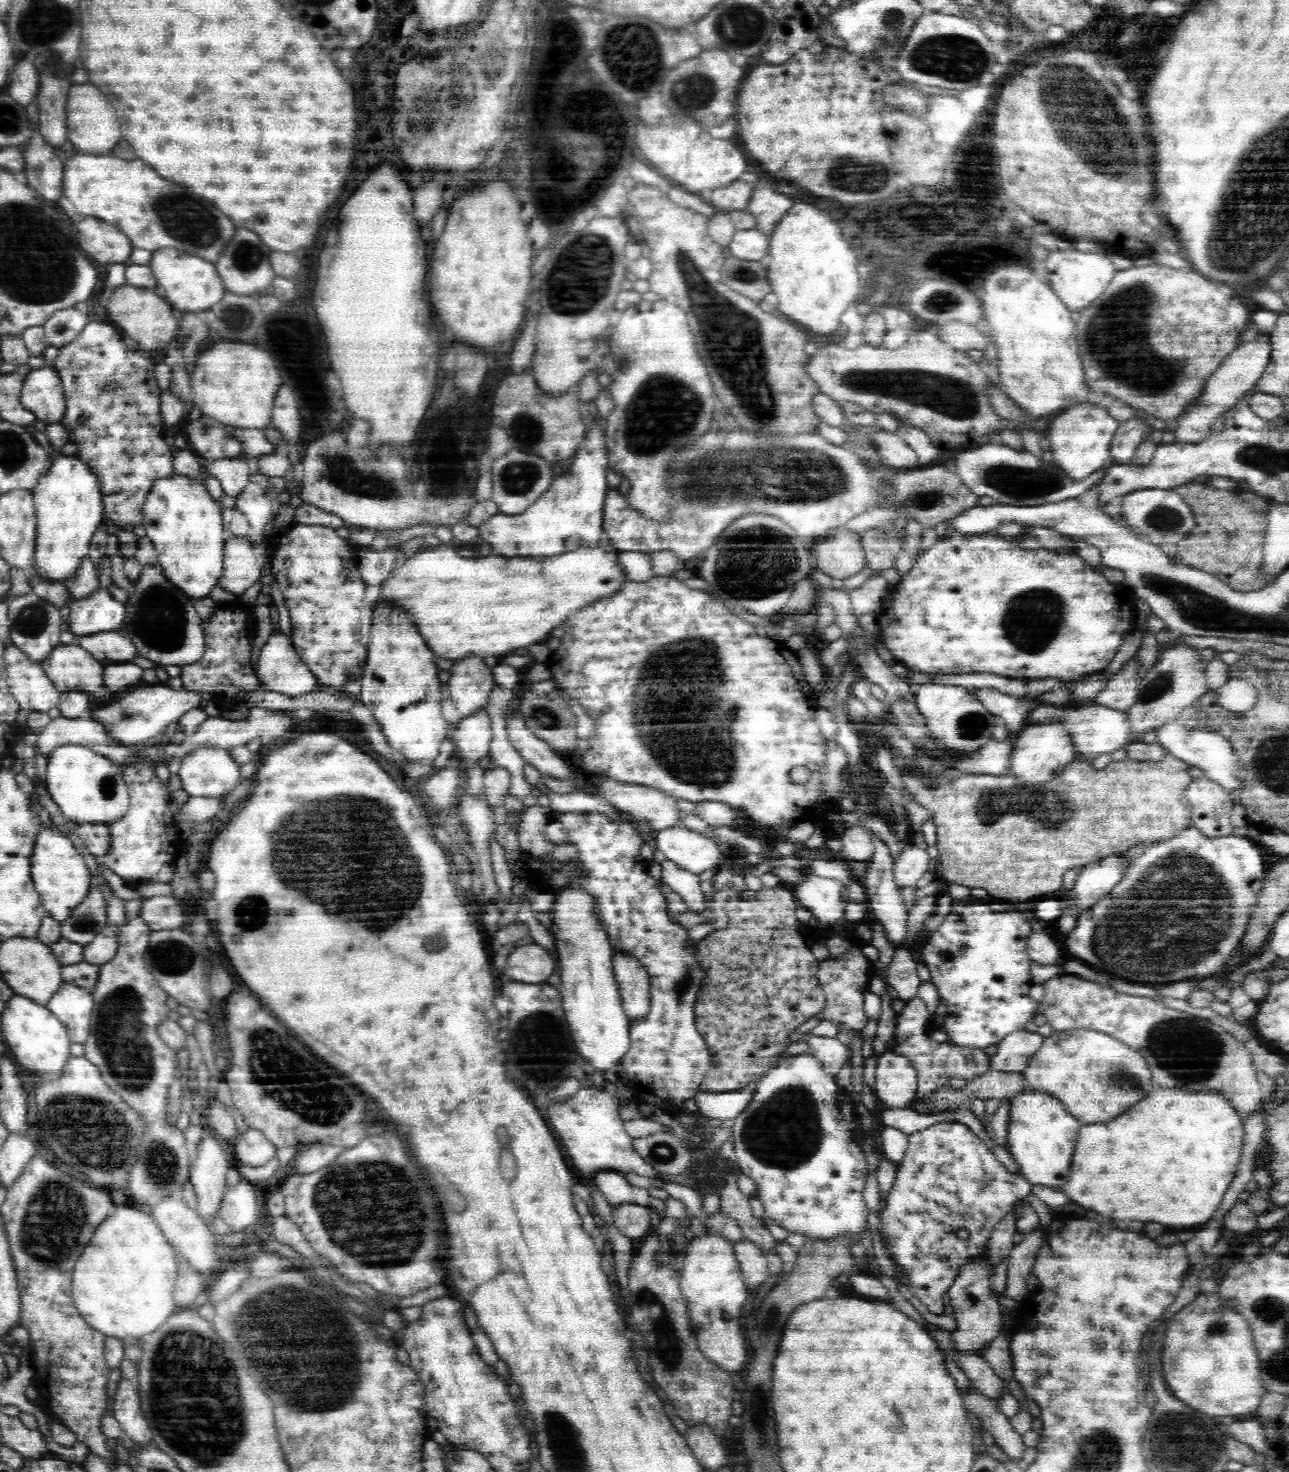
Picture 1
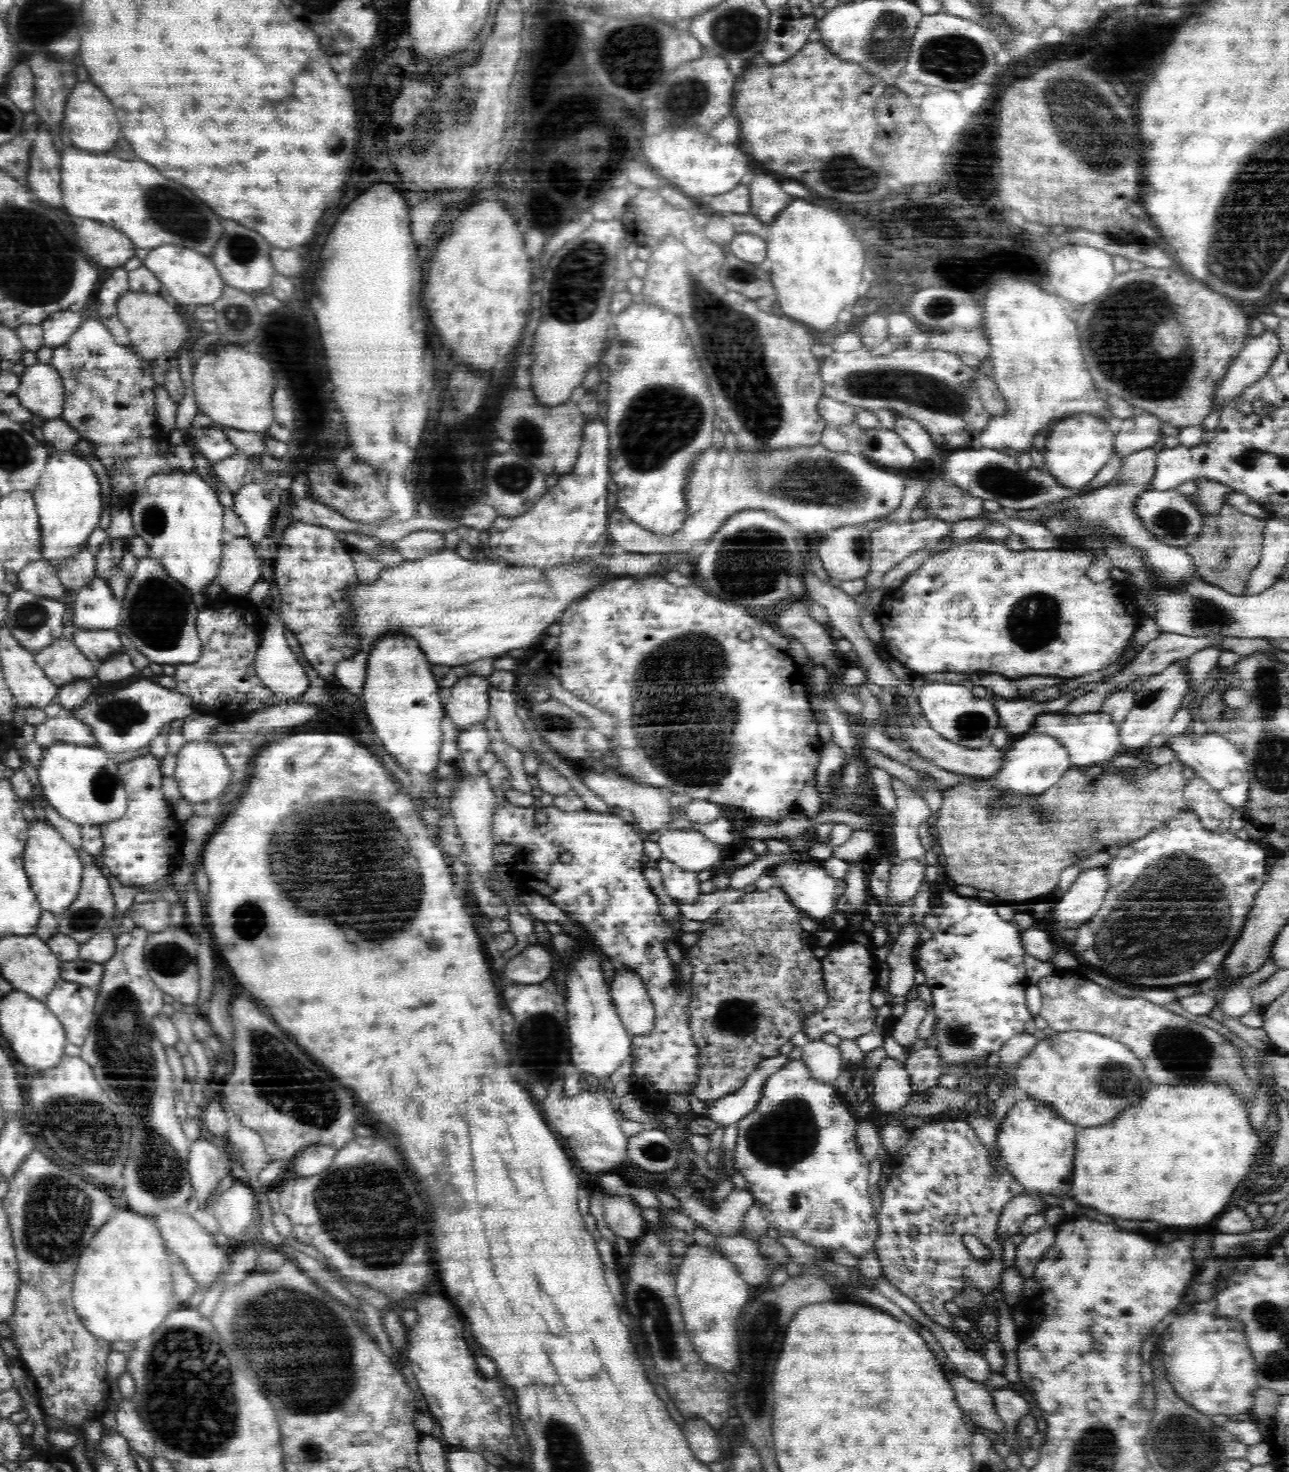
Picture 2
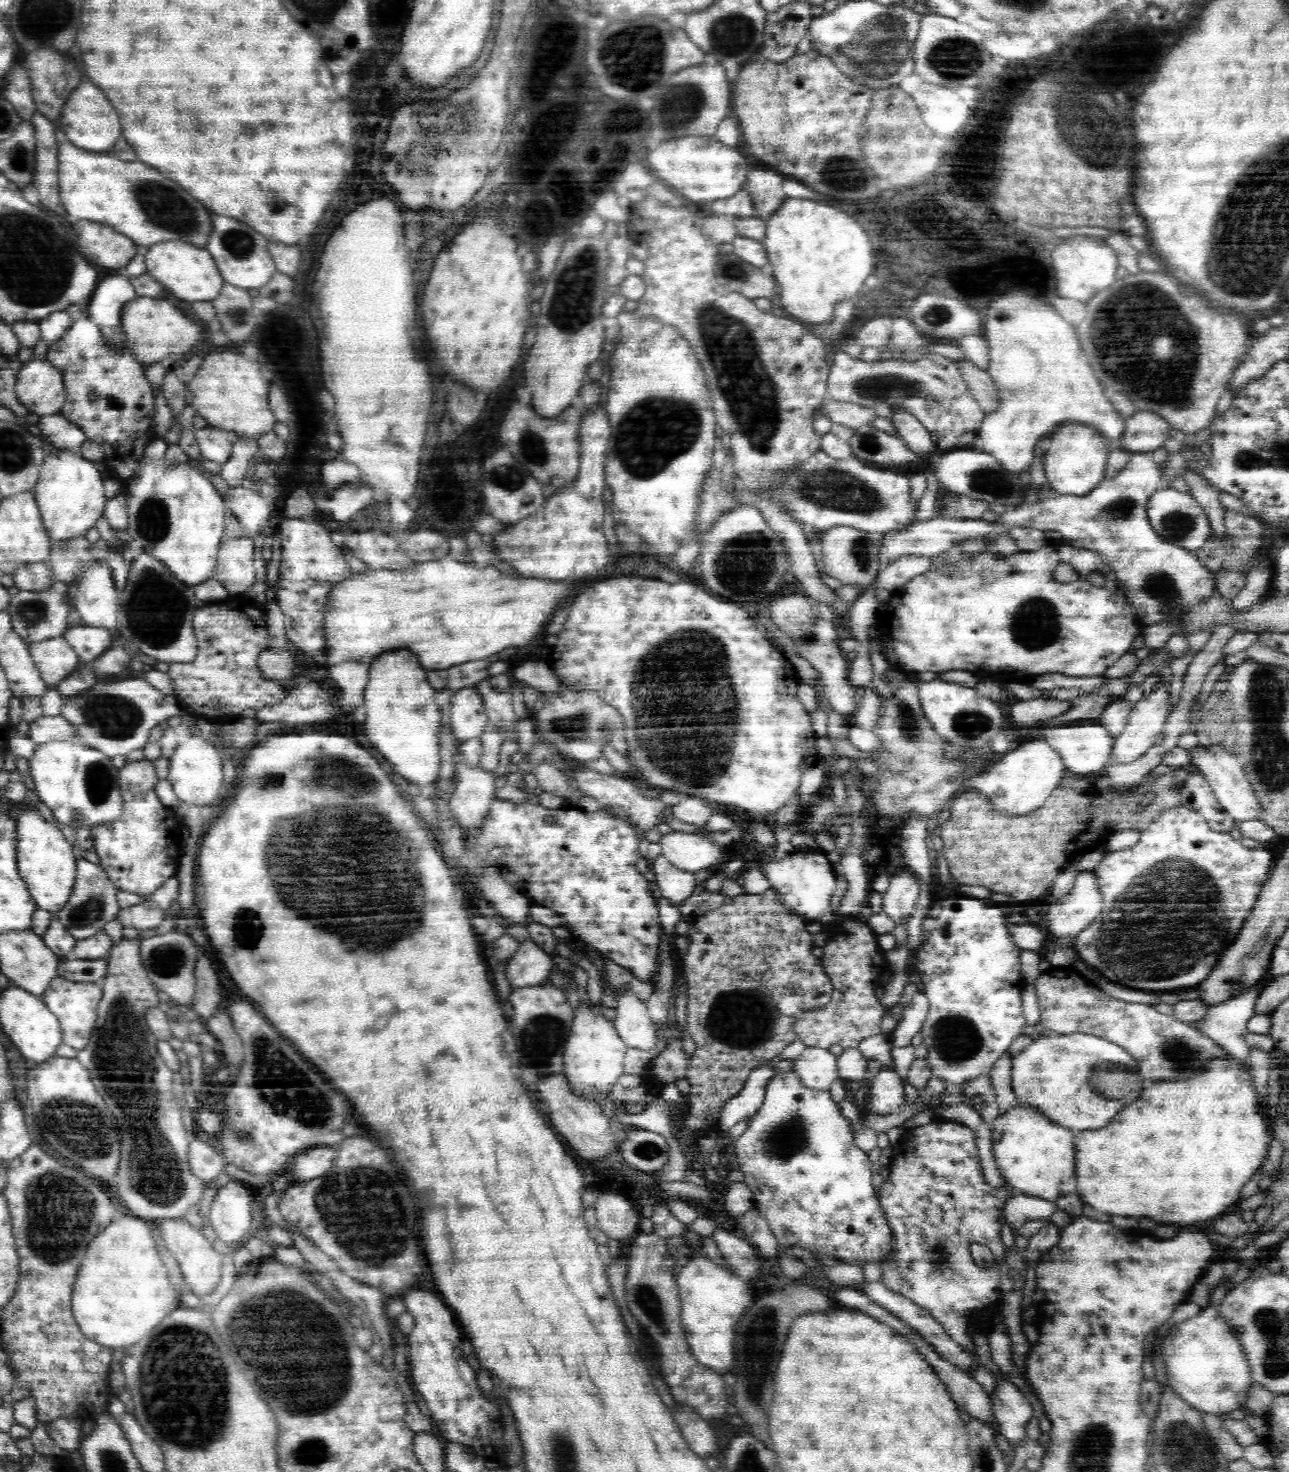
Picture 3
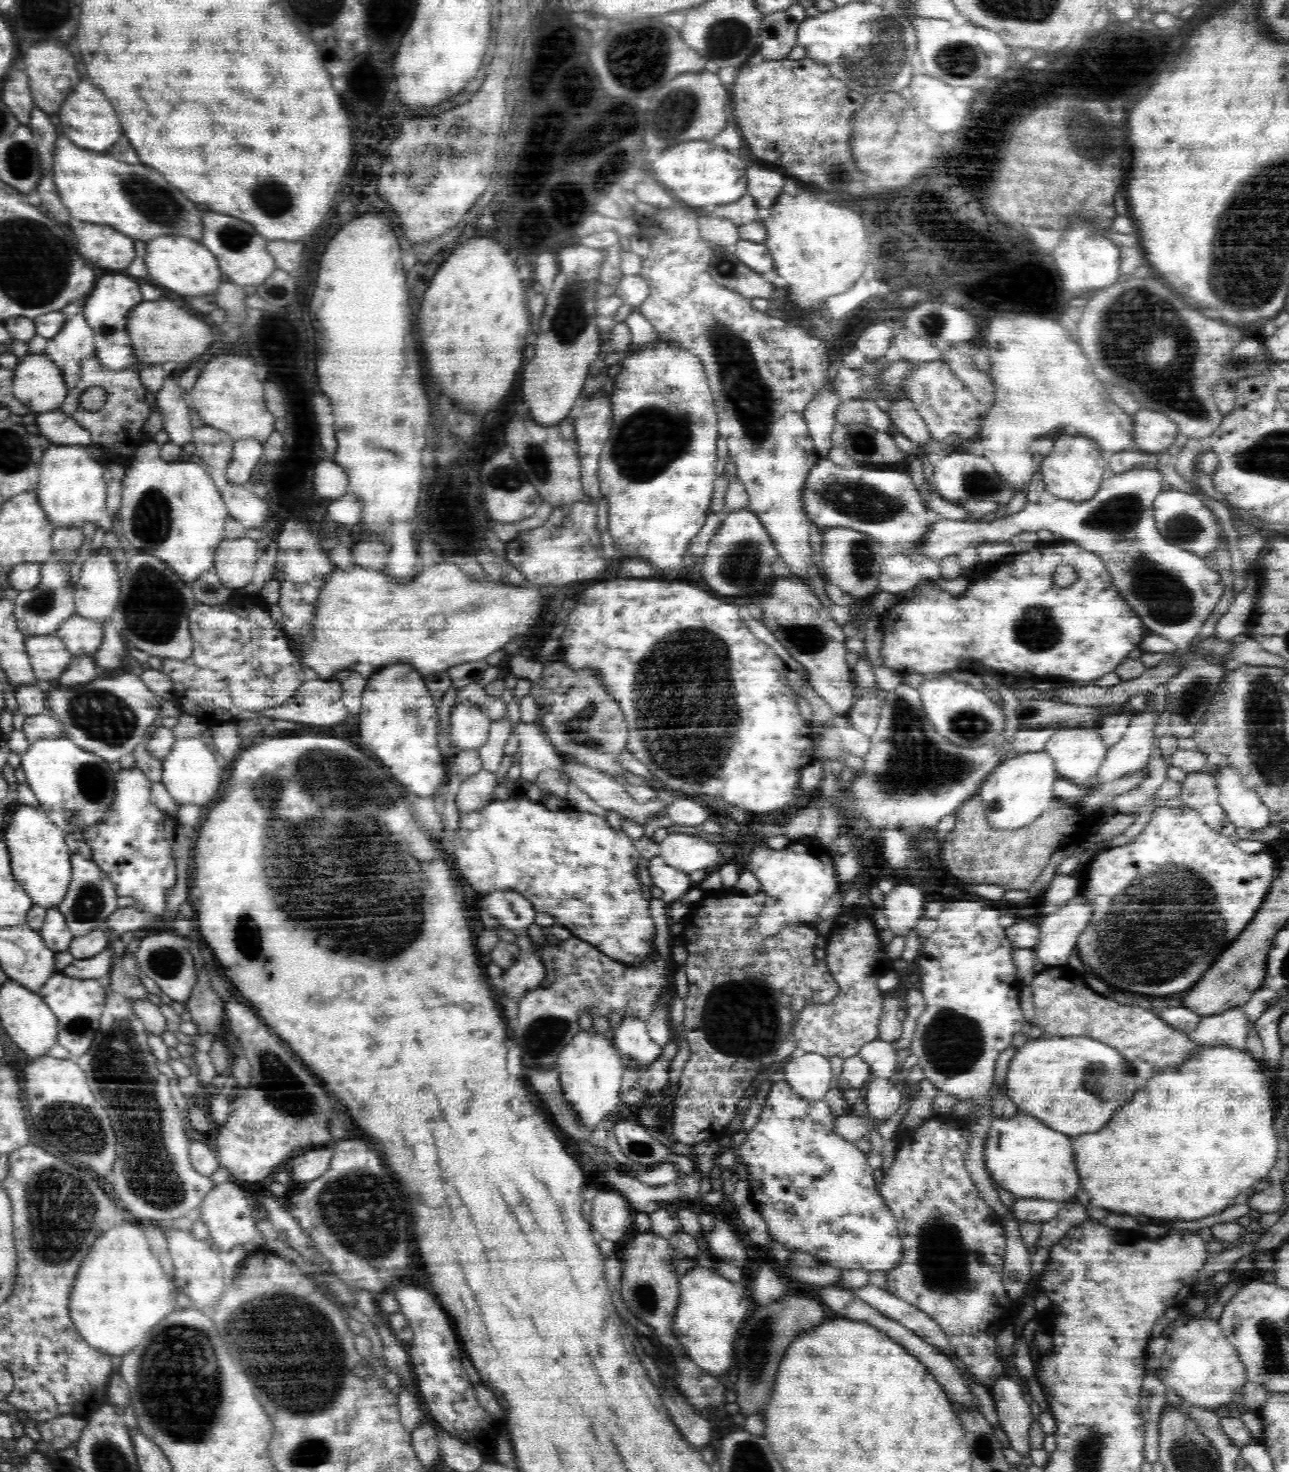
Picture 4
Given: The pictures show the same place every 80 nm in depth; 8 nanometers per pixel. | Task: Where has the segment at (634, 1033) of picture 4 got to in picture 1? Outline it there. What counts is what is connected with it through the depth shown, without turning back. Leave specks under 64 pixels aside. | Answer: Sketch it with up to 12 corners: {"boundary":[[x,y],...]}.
{"boundary":[[629,952],[613,973],[626,1017],[646,1019],[649,974]]}

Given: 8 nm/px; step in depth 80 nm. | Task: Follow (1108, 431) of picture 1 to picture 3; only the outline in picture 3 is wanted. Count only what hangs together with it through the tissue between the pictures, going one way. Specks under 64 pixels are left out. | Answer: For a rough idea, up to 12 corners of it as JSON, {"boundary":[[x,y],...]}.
{"boundary":[[1089,424],[1056,428],[1043,462],[1047,484],[1084,496],[1104,480],[1119,444]]}

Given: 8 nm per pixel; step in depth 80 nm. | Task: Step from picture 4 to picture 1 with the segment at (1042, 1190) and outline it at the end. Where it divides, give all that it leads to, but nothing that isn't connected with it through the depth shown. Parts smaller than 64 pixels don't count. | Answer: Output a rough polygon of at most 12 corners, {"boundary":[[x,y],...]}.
{"boundary":[[1031,1088],[1010,1100],[1005,1149],[1033,1186],[1063,1189],[1078,1120]]}

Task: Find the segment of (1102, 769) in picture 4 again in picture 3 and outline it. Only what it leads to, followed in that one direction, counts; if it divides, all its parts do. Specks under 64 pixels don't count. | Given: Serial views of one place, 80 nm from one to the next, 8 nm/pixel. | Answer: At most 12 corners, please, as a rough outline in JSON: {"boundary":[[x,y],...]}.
{"boundary":[[1170,684],[1134,704],[1112,766],[1138,760],[1164,732]]}

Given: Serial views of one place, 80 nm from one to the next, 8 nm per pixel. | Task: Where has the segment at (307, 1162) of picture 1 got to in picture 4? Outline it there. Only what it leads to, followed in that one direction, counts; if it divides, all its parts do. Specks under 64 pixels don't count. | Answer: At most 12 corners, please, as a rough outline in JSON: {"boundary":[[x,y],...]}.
{"boundary":[[331,1145],[292,1156],[292,1179],[310,1182],[330,1166]]}

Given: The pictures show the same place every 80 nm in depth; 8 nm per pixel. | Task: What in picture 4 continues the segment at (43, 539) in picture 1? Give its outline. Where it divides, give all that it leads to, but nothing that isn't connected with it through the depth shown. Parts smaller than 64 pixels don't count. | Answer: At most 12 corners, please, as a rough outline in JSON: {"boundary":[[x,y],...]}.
{"boundary":[[52,443],[35,492],[55,528],[111,528],[104,463]]}

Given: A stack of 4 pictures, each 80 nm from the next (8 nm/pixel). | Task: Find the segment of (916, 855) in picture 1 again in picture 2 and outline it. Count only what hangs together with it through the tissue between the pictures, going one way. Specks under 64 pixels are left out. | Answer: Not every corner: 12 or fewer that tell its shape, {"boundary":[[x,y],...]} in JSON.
{"boundary":[[925,860],[893,865],[887,901],[898,912],[921,888]]}

